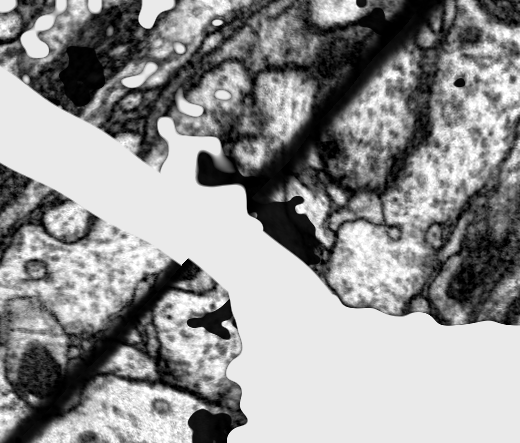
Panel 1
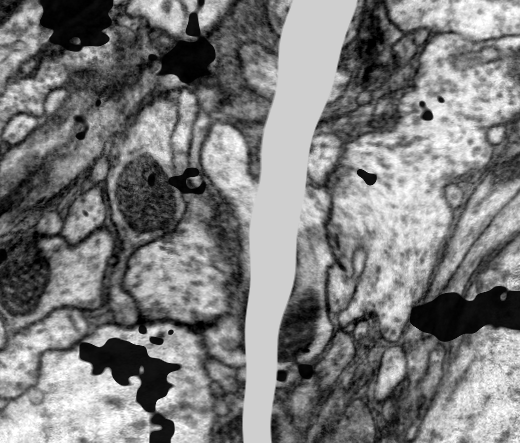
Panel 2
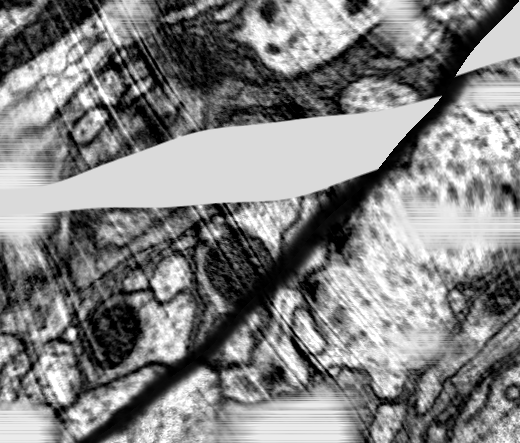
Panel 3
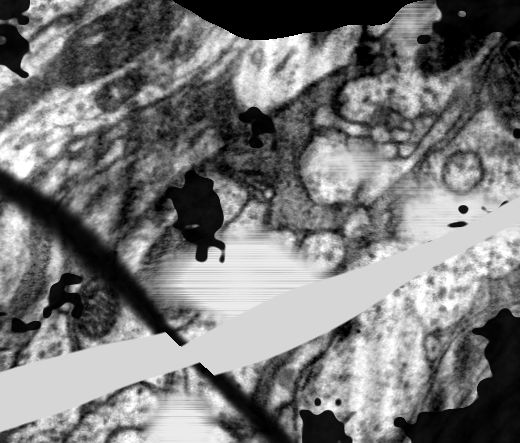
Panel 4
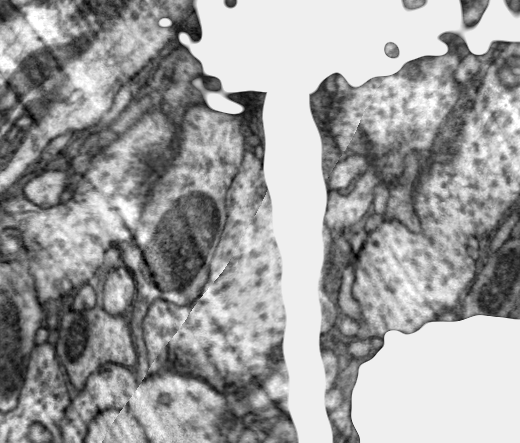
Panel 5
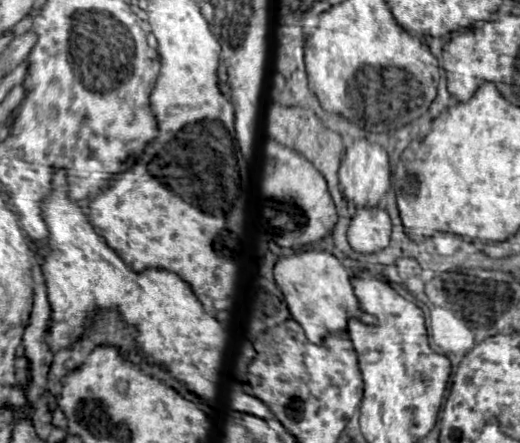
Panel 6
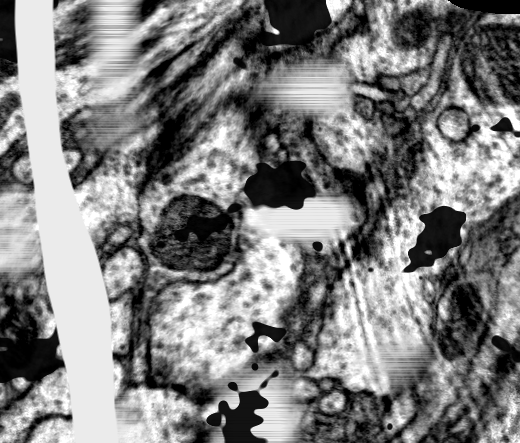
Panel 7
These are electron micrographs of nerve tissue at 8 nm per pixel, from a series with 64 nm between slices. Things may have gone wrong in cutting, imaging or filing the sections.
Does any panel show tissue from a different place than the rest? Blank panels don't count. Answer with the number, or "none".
6

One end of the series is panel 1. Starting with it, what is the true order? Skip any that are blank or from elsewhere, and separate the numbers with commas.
1, 5, 7, 4, 3, 2

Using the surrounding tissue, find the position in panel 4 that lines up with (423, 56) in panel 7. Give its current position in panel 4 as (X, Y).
(443, 87)

